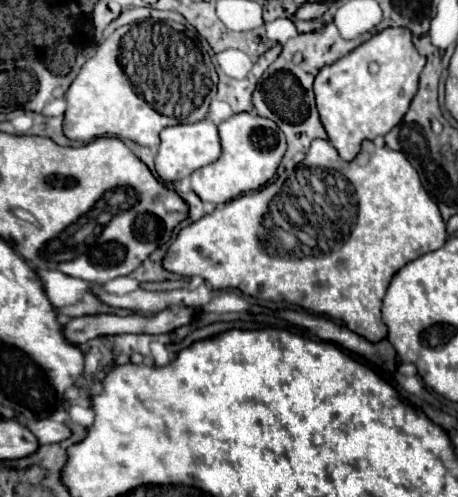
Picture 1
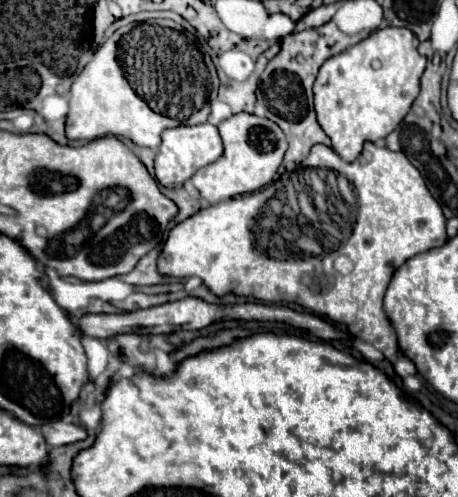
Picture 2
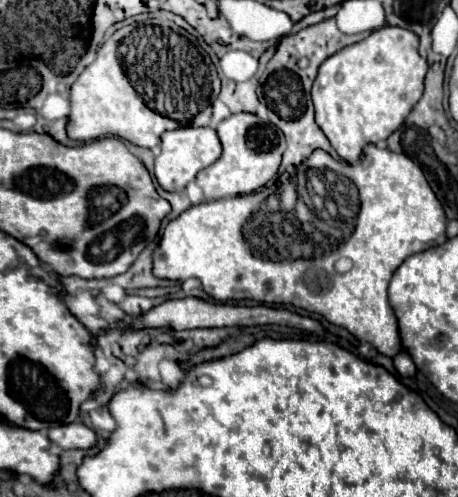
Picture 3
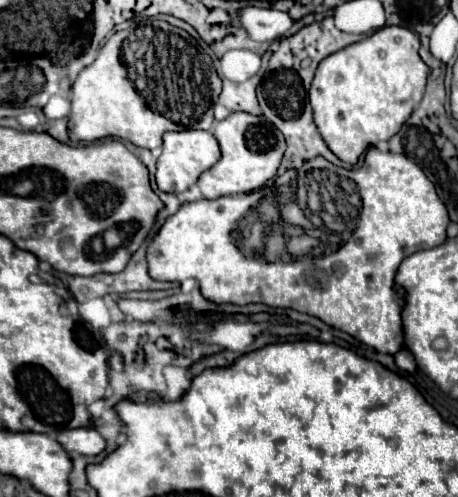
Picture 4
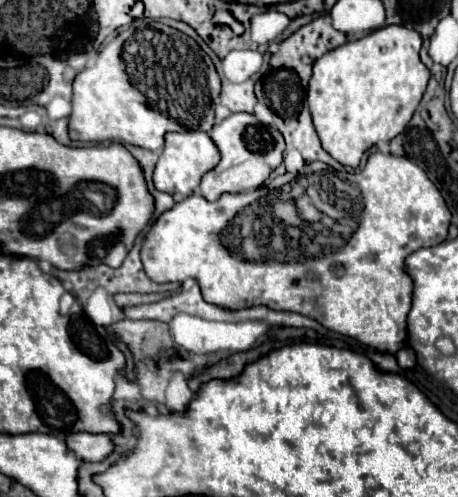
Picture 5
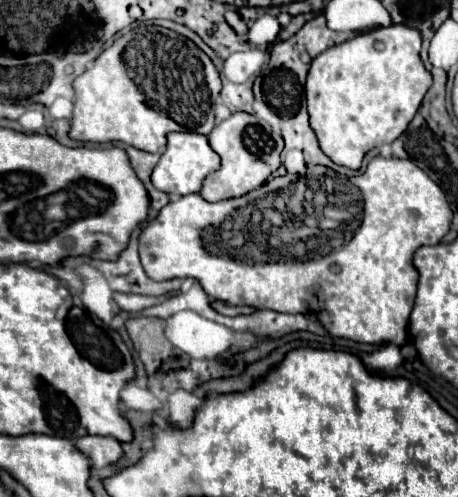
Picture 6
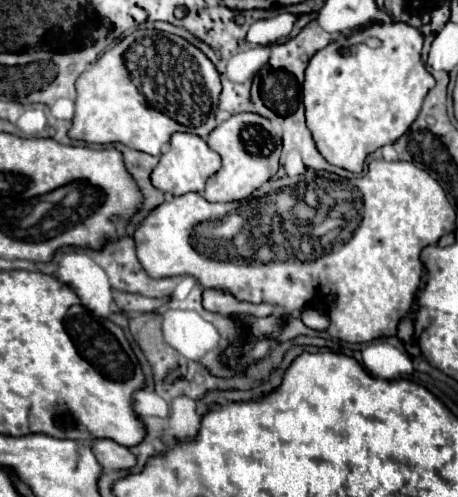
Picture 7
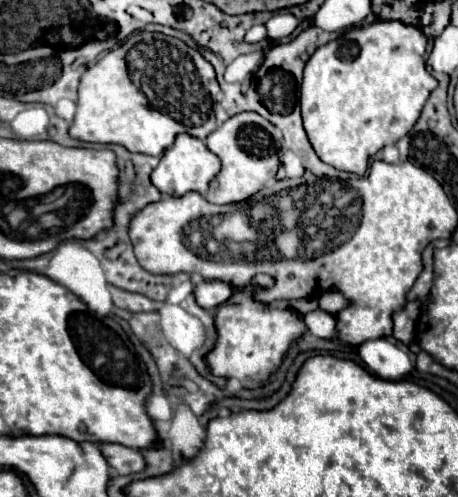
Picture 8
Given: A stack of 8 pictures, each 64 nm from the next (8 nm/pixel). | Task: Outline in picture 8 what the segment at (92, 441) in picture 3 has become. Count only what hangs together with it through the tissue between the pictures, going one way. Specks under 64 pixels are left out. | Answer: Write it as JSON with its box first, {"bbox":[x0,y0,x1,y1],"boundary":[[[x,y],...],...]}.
{"bbox":[100,444,146,476],"boundary":[[[102,444],[100,448],[102,448],[102,452],[104,452],[114,474],[122,474],[122,476],[138,474],[146,468],[146,460],[140,454],[140,450],[126,448],[120,444]]]}

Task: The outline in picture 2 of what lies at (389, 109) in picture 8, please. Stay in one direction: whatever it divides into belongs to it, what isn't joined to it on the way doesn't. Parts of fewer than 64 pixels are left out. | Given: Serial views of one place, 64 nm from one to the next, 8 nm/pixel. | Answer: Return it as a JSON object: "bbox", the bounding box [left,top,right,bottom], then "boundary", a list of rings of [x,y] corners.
{"bbox":[314,26,426,162],"boundary":[[[388,26],[372,32],[366,40],[354,44],[352,48],[346,48],[344,52],[328,58],[322,64],[314,82],[314,108],[318,124],[332,140],[332,148],[346,162],[354,162],[360,156],[364,142],[376,142],[380,138],[386,138],[408,114],[412,102],[420,94],[420,78],[426,70],[426,58],[418,54],[416,46],[418,40],[408,28]]]}

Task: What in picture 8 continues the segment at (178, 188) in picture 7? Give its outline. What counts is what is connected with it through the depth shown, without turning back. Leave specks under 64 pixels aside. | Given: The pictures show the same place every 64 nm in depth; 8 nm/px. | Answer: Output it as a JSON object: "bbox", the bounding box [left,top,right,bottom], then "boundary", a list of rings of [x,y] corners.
{"bbox":[152,134,220,198],"boundary":[[[180,134],[180,136],[176,136],[174,146],[164,152],[164,156],[160,158],[160,164],[152,172],[152,184],[162,194],[168,194],[168,196],[174,196],[174,198],[180,198],[180,196],[184,196],[186,192],[192,192],[192,190],[206,194],[210,182],[214,180],[214,176],[218,172],[220,172],[218,156],[212,154],[202,140],[196,140],[194,136],[188,136],[188,134]]]}

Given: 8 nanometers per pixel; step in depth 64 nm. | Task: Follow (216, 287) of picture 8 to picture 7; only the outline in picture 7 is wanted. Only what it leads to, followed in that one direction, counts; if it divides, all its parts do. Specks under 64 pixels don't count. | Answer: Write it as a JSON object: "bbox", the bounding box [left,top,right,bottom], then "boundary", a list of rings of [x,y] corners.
{"bbox":[202,288,276,316],"boundary":[[[202,288],[202,304],[210,312],[220,312],[224,316],[228,314],[254,314],[254,316],[268,316],[276,312],[276,306],[272,304],[248,304],[236,300],[228,290],[220,288]]]}

